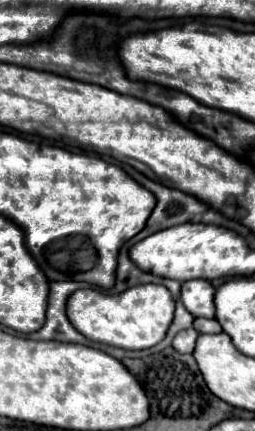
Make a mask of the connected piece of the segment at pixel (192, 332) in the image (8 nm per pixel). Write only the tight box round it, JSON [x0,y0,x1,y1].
[172,327,198,353]

